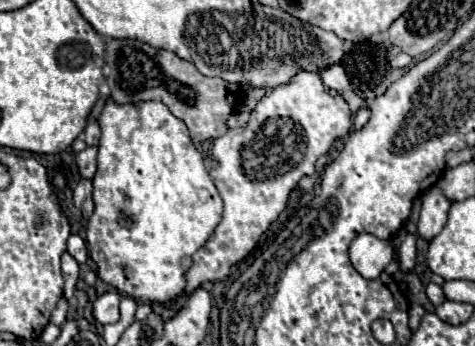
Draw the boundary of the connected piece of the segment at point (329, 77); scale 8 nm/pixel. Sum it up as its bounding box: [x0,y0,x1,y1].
[320,65,350,92]

